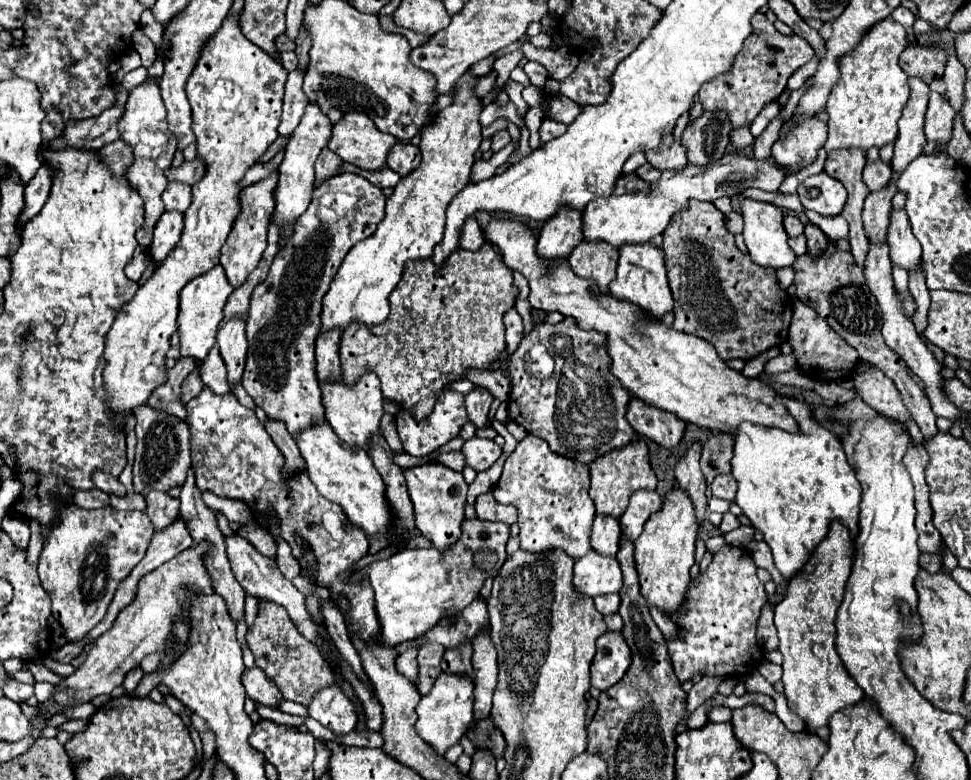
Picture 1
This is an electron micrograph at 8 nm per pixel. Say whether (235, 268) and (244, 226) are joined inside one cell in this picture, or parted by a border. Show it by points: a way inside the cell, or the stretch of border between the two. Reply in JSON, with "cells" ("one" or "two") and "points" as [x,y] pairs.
{"cells":"one","points":[[238,269],[243,256]]}

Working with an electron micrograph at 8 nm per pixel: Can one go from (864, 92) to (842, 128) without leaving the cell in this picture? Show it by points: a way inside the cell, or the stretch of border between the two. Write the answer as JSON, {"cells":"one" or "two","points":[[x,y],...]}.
{"cells":"one","points":[[854,118]]}

